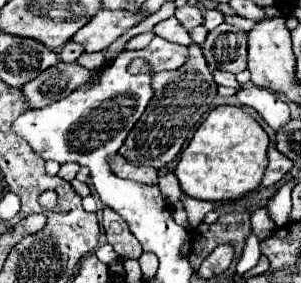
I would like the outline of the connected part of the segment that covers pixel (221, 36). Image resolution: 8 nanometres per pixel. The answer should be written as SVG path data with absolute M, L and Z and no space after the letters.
M221 23L215 27L205 43L203 55L209 69L239 73L247 69L247 33L237 31L233 25Z

